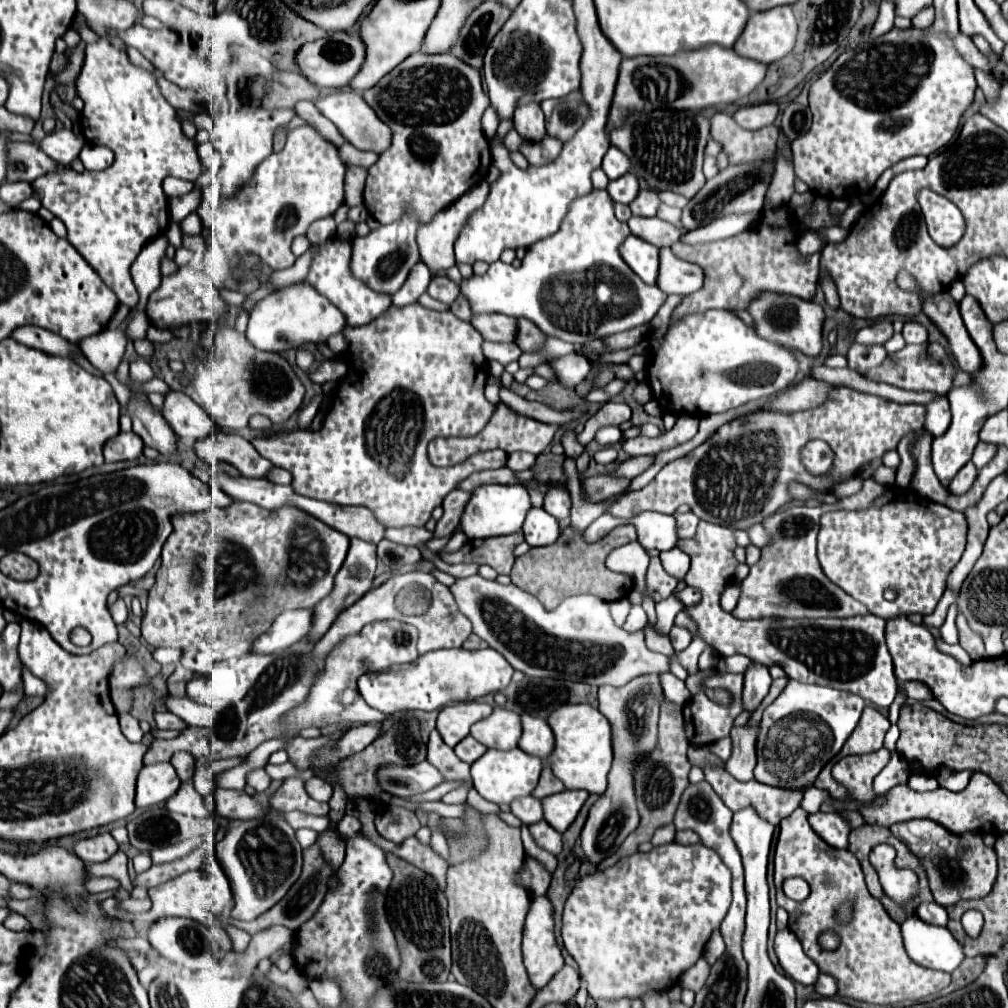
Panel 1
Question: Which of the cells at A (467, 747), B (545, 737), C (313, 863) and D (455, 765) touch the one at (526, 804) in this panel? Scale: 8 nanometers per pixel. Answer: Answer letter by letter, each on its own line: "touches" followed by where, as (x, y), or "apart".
A: apart
B: apart
C: apart
D: apart

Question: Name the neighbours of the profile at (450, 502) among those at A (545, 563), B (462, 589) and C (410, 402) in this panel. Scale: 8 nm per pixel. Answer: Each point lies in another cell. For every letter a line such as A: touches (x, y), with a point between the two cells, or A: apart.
A: apart
B: apart
C: touches (447, 494)

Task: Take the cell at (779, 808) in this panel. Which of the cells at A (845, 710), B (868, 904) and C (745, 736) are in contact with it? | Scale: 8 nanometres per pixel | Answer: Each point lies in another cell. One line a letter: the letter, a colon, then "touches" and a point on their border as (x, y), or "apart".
A: touches (778, 786)
B: touches (788, 815)
C: touches (736, 778)

